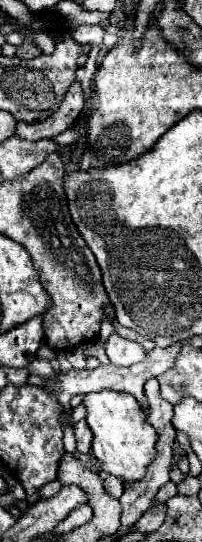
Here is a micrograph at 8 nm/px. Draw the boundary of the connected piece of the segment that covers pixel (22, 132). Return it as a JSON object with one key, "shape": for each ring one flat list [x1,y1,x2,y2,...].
{"shape":[[78,82,72,84,72,88,68,90,64,102,60,104,60,110,54,112,52,116,48,116,46,120,40,122,18,122,16,124,16,136,24,138,24,140,44,140,44,138,56,138,58,134,62,134,66,128,70,128,74,124,74,120,78,118,80,110,84,108,84,94]]}

